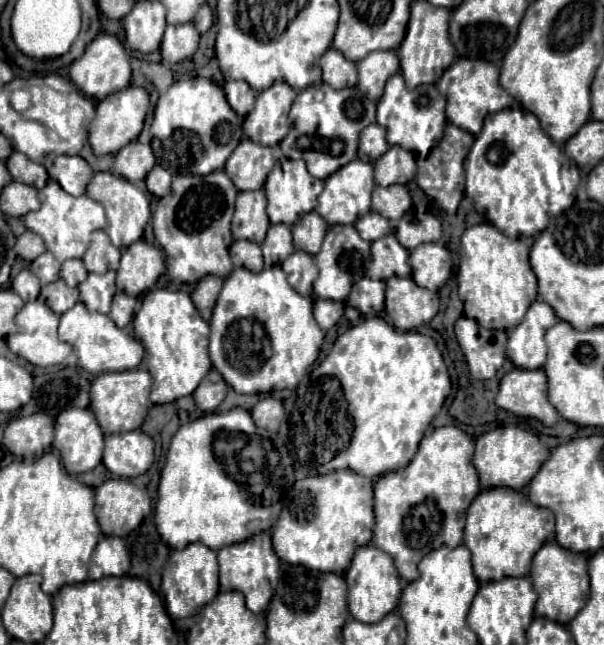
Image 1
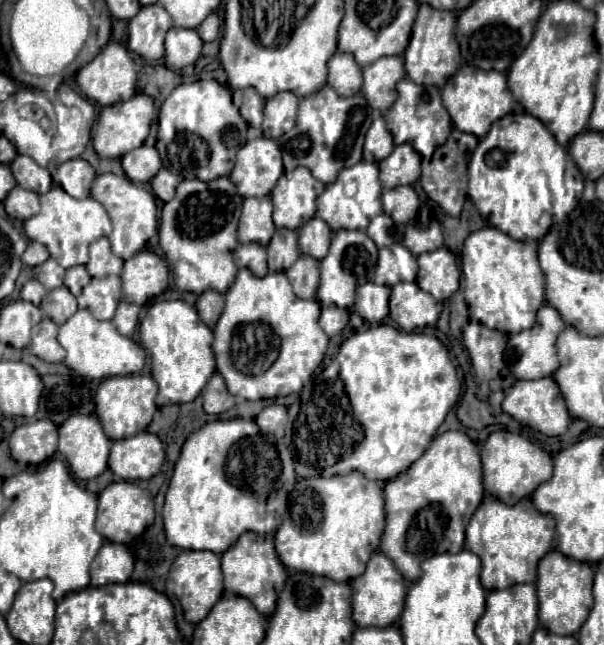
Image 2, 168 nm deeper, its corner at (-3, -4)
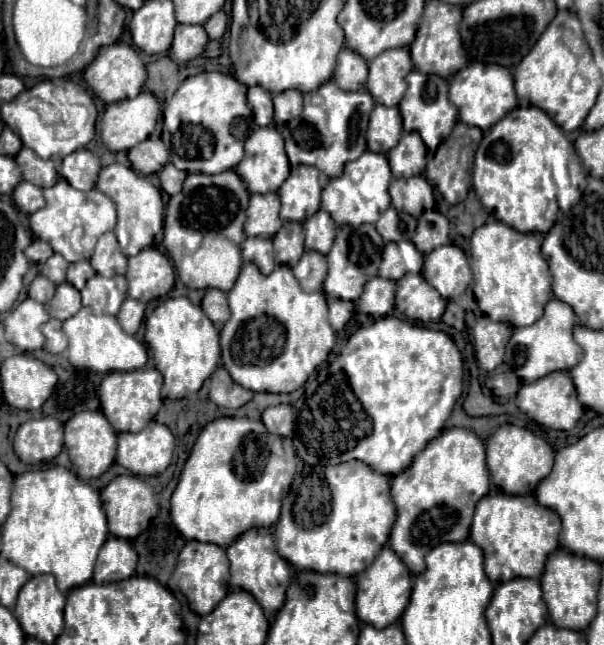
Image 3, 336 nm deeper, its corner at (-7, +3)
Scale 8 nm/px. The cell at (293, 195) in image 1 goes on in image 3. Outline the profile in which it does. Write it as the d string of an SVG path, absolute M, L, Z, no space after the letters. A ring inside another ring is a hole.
M293 166L289 178L279 188L281 220L303 222L321 206L319 170L313 166Z

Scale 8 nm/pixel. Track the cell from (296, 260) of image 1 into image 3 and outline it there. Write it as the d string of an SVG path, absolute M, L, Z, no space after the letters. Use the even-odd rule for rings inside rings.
M305 252L293 274L305 292L321 292L323 280L327 278L327 258L319 252Z

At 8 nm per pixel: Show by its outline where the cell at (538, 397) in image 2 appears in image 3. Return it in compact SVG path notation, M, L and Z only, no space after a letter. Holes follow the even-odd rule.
M551 372L545 378L539 378L535 382L525 382L517 394L517 406L523 414L527 414L531 420L553 428L553 430L571 430L575 428L577 420L583 414L583 404L579 404L573 380L567 372Z

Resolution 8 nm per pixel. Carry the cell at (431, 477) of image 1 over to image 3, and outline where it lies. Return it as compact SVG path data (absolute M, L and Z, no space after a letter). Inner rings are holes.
M467 428L443 430L441 436L431 440L425 446L425 450L415 456L413 464L405 472L397 474L391 480L391 498L397 508L397 520L393 524L389 544L413 574L423 572L425 568L423 560L431 548L445 542L465 542L469 538L475 504L479 498L483 498L489 492L489 486L491 486L491 480L485 464L485 446L481 438Z

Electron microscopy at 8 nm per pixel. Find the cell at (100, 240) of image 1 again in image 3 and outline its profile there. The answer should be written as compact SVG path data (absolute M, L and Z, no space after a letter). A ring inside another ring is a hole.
M105 232L99 238L89 262L101 276L125 274L127 270L127 258L119 252L119 242L113 232Z

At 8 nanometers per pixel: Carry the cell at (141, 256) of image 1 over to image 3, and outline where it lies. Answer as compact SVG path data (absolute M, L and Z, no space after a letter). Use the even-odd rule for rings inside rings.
M145 248L129 258L127 270L129 296L139 302L149 302L165 296L175 284L175 270L167 256L155 248Z

